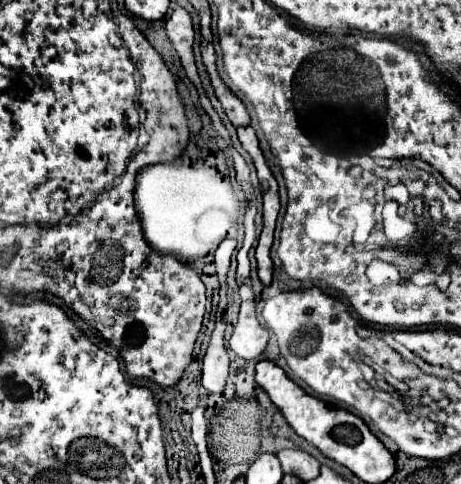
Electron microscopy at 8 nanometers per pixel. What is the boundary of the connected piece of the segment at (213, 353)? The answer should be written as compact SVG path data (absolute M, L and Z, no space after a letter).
M216 321L216 327L212 331L210 345L204 355L204 365L202 365L202 385L210 393L222 393L226 387L228 379L228 369L230 369L230 359L224 347L224 321Z

